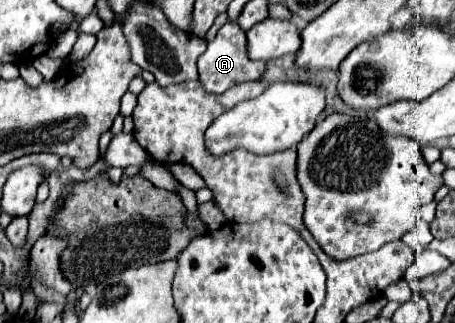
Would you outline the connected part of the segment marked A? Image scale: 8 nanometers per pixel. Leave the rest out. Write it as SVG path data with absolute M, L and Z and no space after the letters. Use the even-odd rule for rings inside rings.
M227 22L222 26L215 38L207 44L203 56L199 56L199 82L207 92L213 94L223 94L225 90L241 82L255 82L265 74L265 70L267 66L263 60L247 60L247 38L237 22Z

